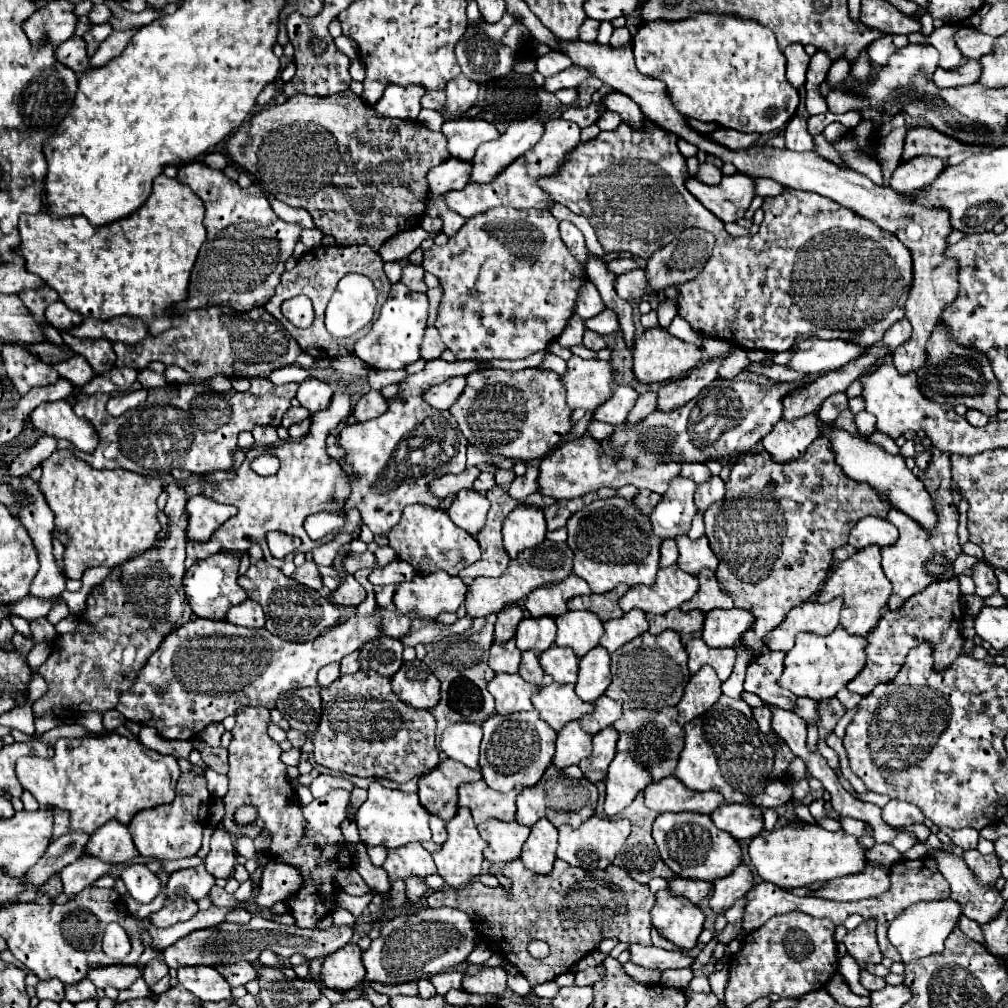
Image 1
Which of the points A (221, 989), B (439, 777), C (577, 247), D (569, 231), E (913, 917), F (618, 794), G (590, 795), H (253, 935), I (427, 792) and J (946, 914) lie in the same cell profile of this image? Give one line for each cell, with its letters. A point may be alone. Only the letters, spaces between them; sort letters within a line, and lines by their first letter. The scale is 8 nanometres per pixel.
A
B I
C D
E J
F
G
H

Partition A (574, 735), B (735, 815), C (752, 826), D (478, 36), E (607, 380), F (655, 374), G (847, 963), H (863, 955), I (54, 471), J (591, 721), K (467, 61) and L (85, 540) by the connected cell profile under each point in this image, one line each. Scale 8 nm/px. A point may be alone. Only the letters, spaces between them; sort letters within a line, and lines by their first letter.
A
B C
D K
E
F
G
H
I L
J

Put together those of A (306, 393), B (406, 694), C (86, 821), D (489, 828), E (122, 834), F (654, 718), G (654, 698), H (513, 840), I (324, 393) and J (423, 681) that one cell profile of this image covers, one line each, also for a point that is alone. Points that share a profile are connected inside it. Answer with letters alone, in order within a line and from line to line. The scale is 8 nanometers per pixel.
A I
B J
C
D H
E
F
G

